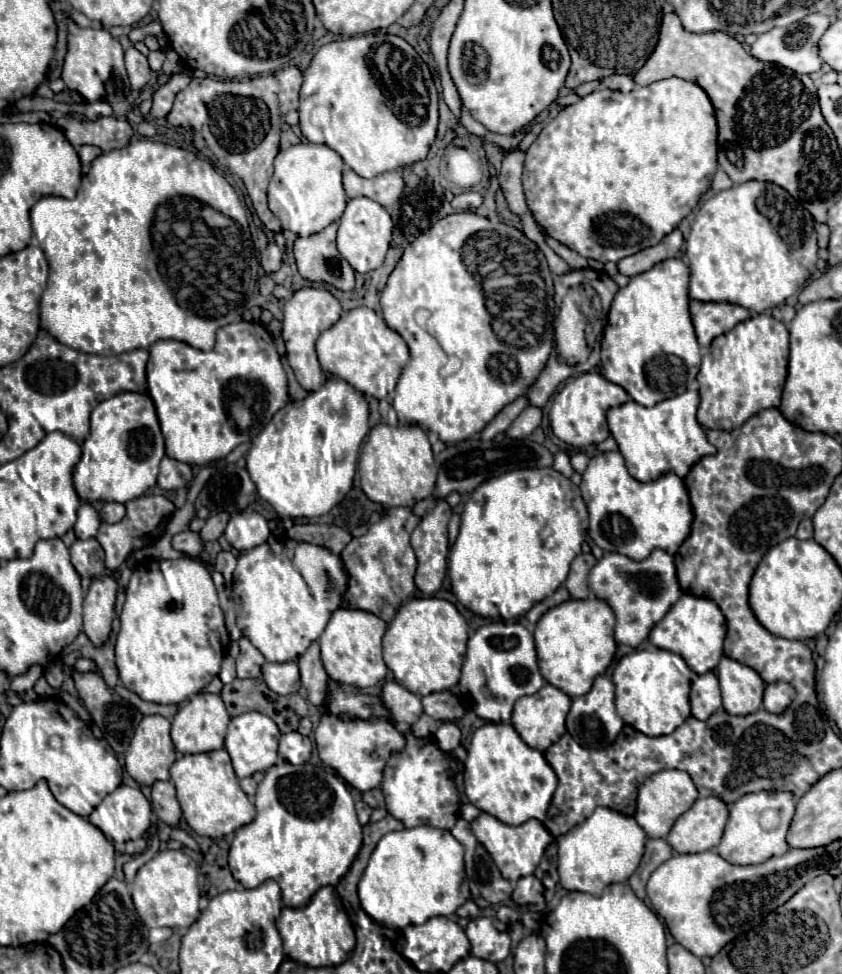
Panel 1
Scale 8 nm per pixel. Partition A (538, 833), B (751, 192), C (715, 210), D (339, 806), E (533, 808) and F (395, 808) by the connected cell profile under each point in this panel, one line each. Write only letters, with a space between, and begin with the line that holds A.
A
B C
D
E
F

